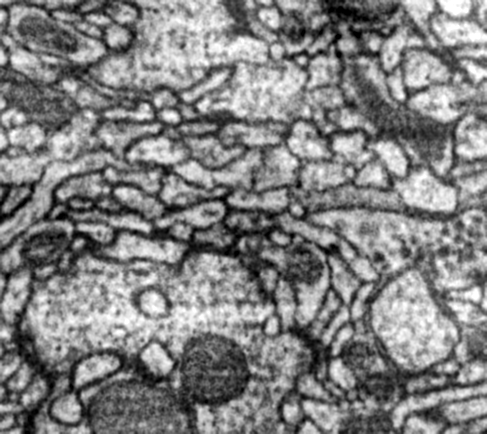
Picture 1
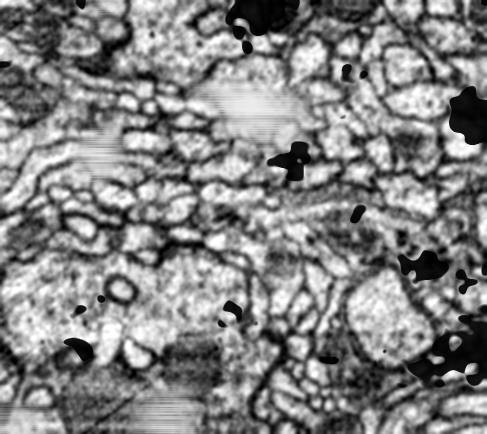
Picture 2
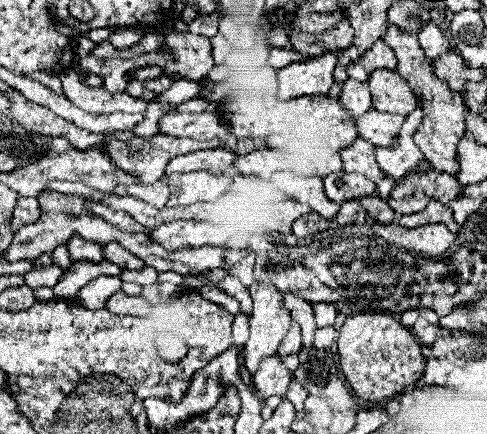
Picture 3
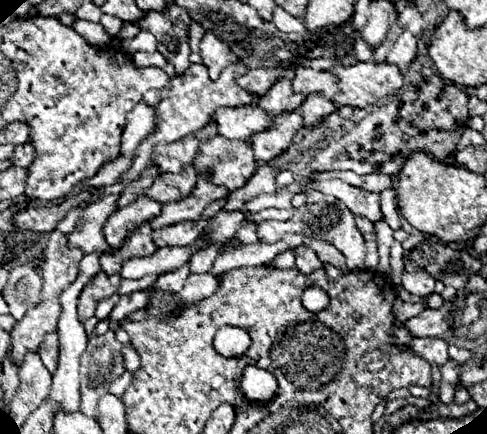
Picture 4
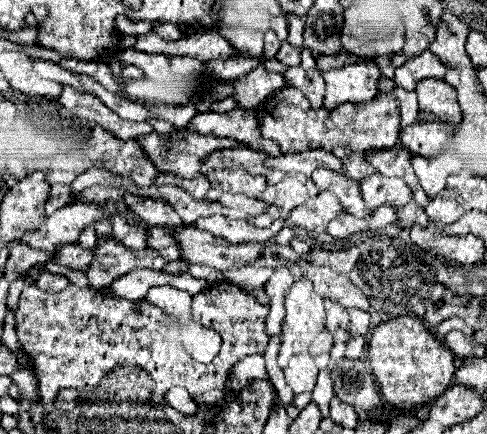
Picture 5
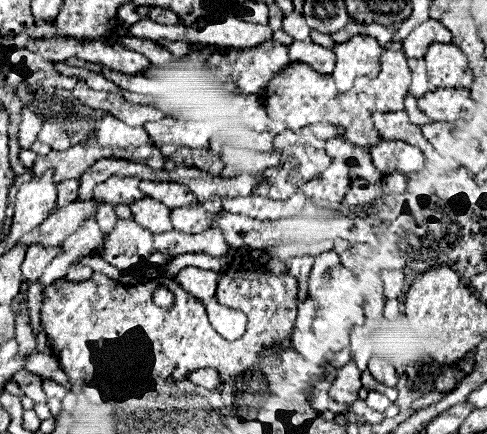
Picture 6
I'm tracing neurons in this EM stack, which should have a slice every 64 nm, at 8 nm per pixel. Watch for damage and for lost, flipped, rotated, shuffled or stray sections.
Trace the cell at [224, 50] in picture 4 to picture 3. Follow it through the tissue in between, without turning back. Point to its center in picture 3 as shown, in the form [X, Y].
[315, 77]

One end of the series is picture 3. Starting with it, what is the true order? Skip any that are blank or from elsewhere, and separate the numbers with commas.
3, 5, 6, 2, 1, 4

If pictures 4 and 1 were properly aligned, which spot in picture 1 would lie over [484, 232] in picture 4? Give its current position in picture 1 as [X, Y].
[425, 376]

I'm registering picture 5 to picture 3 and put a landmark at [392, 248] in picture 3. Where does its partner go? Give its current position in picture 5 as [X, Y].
[429, 257]

